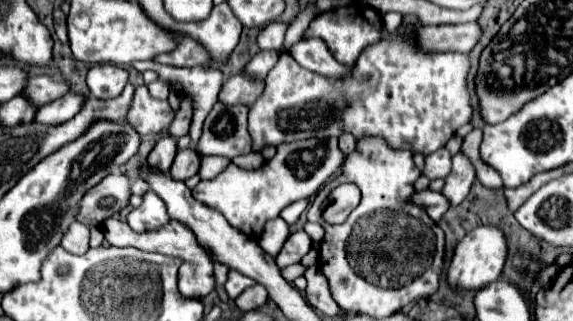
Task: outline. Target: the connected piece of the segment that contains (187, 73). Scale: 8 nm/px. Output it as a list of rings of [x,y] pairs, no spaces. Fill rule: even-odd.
[[[134,61],[132,67],[136,71],[146,71],[146,69],[154,69],[162,81],[166,83],[180,83],[184,85],[186,95],[192,97],[194,103],[194,119],[192,119],[192,127],[190,127],[190,137],[192,143],[190,147],[196,147],[202,135],[202,123],[208,115],[208,111],[212,109],[212,105],[218,101],[218,89],[222,87],[222,79],[218,79],[218,71],[212,67],[170,67],[170,65],[162,65],[158,61]]]

